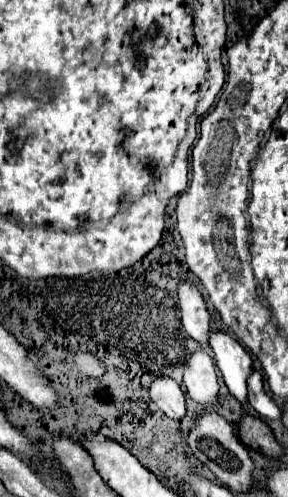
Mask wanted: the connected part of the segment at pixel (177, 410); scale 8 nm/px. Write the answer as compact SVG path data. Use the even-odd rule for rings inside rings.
M159 377L157 381L153 381L151 399L165 415L169 415L175 421L181 421L187 415L185 391L169 377Z

